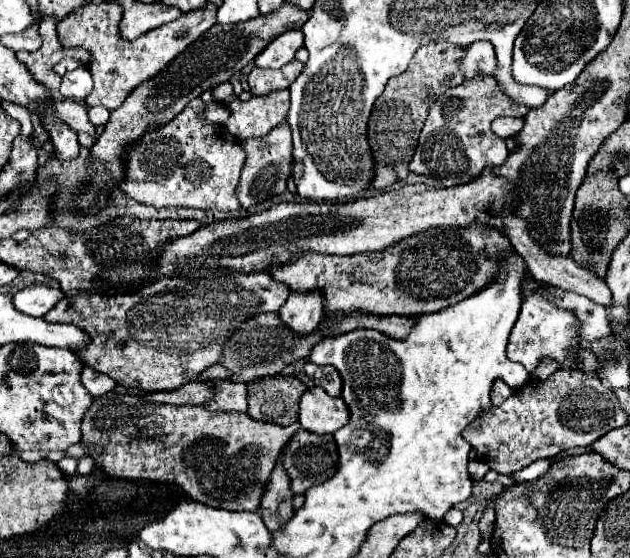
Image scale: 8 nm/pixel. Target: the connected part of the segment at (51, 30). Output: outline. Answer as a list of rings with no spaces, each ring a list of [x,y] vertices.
[[[46,16],[46,20],[40,22],[40,34],[42,34],[42,48],[36,50],[36,52],[16,52],[16,58],[22,60],[22,64],[28,66],[30,74],[34,76],[34,80],[38,80],[40,84],[46,86],[51,92],[59,89],[61,84],[61,81],[54,81],[52,66],[56,62],[60,62],[62,58],[76,58],[76,60],[80,60],[82,66],[88,66],[92,54],[82,50],[82,48],[64,50],[60,46],[60,42],[58,42],[56,18],[54,16],[50,16],[50,18]]]

